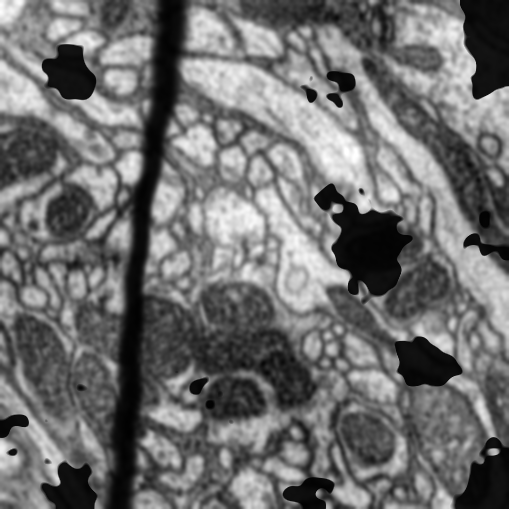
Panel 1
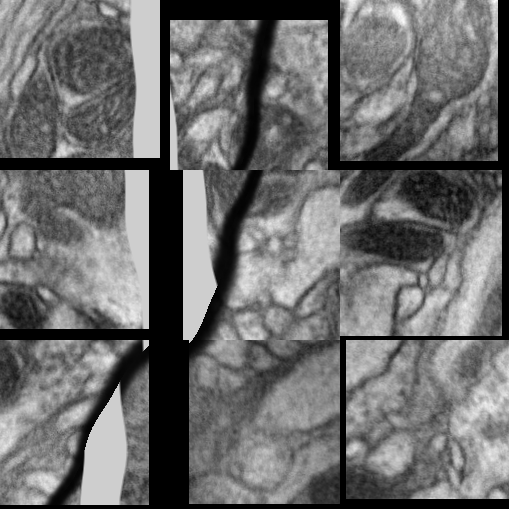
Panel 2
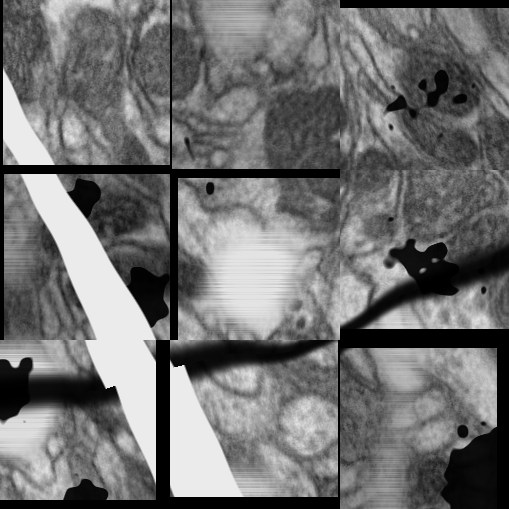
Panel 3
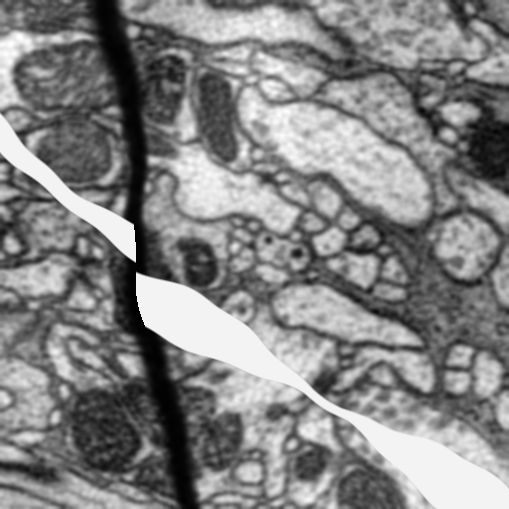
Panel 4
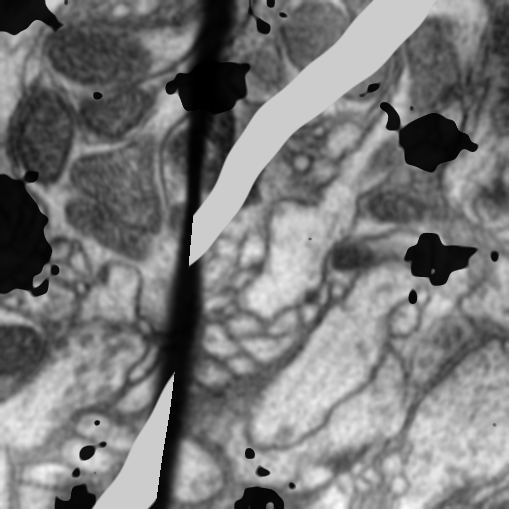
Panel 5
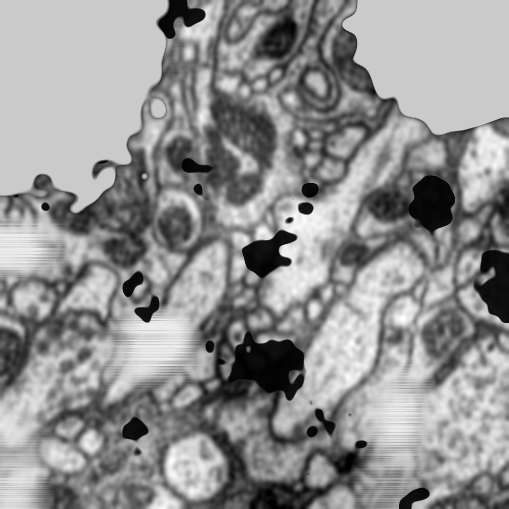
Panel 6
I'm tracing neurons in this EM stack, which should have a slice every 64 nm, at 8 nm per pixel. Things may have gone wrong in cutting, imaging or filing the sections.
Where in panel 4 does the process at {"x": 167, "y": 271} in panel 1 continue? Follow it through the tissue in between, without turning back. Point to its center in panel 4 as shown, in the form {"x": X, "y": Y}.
{"x": 239, "y": 308}

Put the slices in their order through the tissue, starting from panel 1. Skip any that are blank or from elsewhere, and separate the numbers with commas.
1, 2, 4, 3, 5, 6

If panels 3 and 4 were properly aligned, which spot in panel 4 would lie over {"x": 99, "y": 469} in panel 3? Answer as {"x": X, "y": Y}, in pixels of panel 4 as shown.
{"x": 477, "y": 107}

